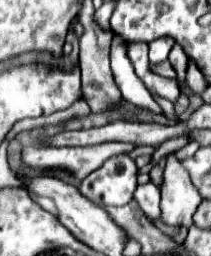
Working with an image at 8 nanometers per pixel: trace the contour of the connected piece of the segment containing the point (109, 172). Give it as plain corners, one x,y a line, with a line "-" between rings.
116,155
82,181
80,193
96,205
120,207
132,201
136,175
138,167
134,159
128,155

